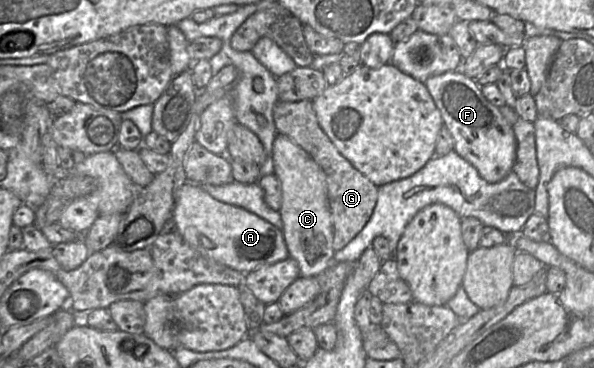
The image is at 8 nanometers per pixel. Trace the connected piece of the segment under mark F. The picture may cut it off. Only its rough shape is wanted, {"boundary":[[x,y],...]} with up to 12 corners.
{"boundary":[[459,70],[424,83],[454,150],[487,182],[513,169],[513,126]]}

